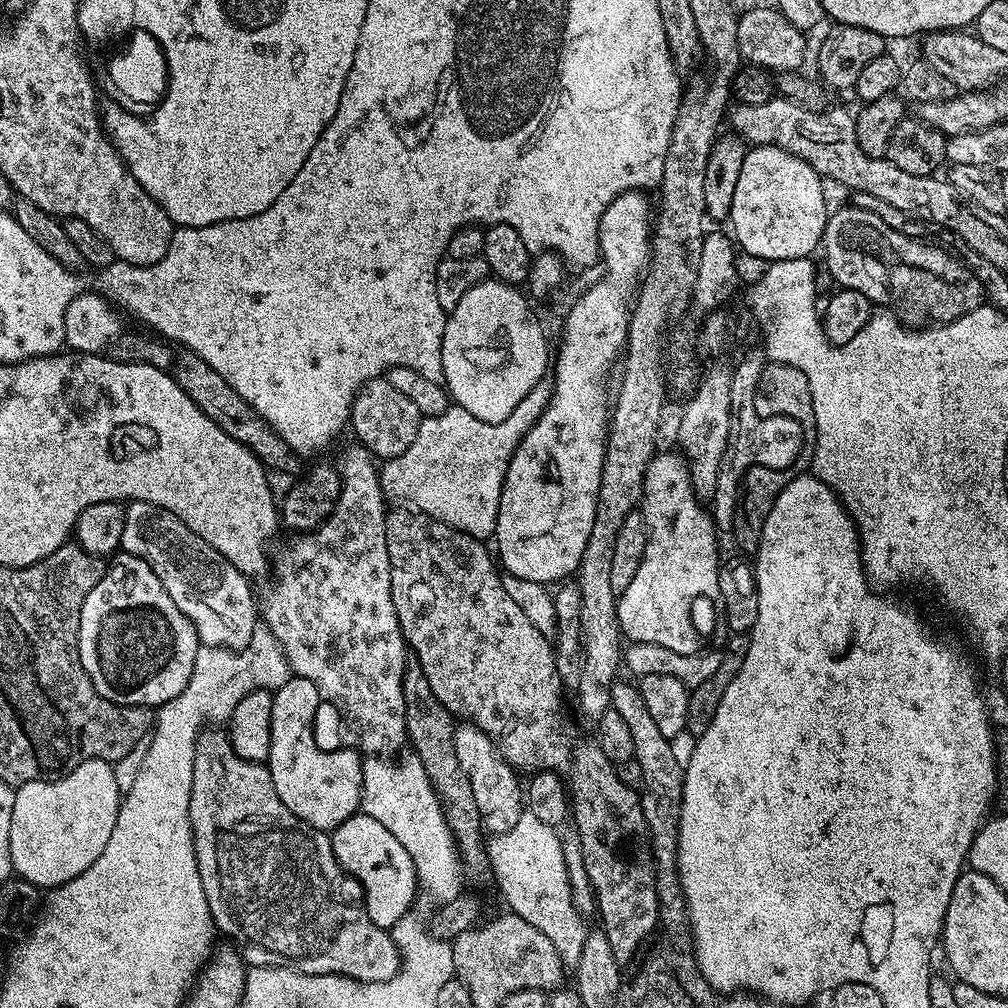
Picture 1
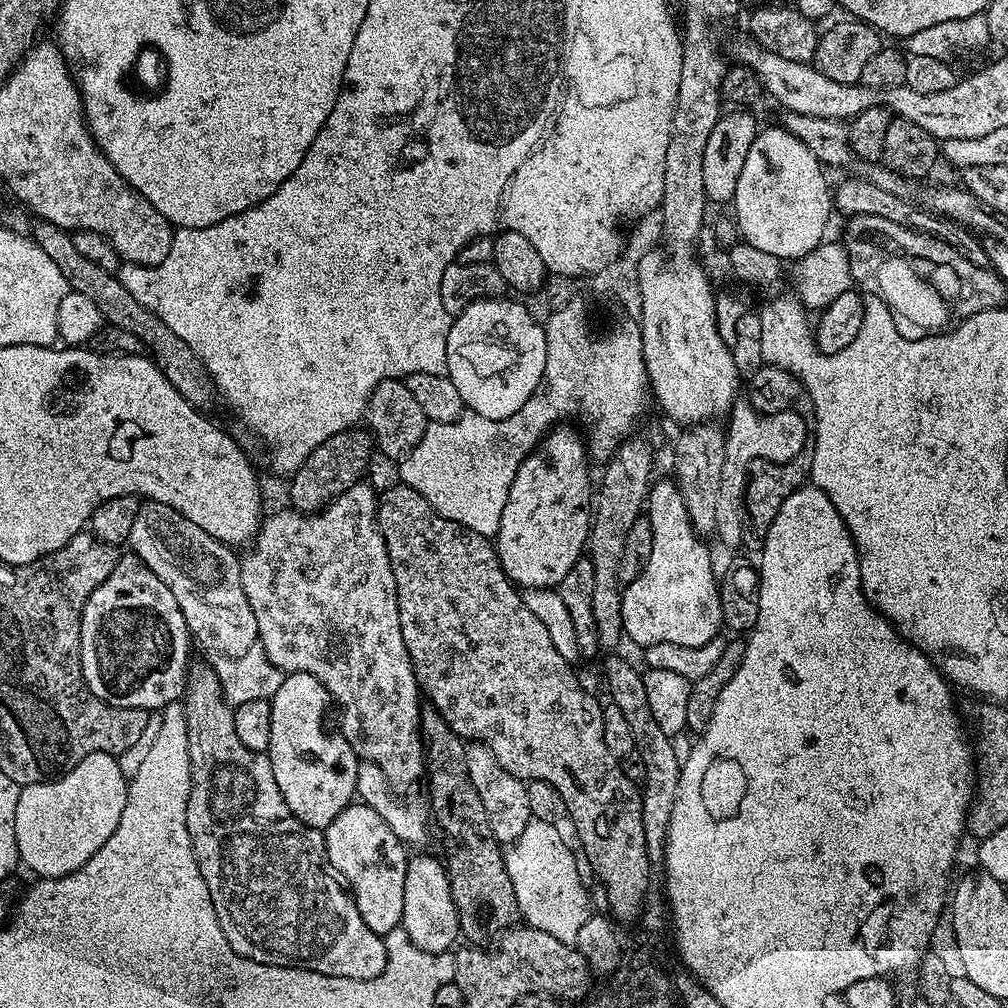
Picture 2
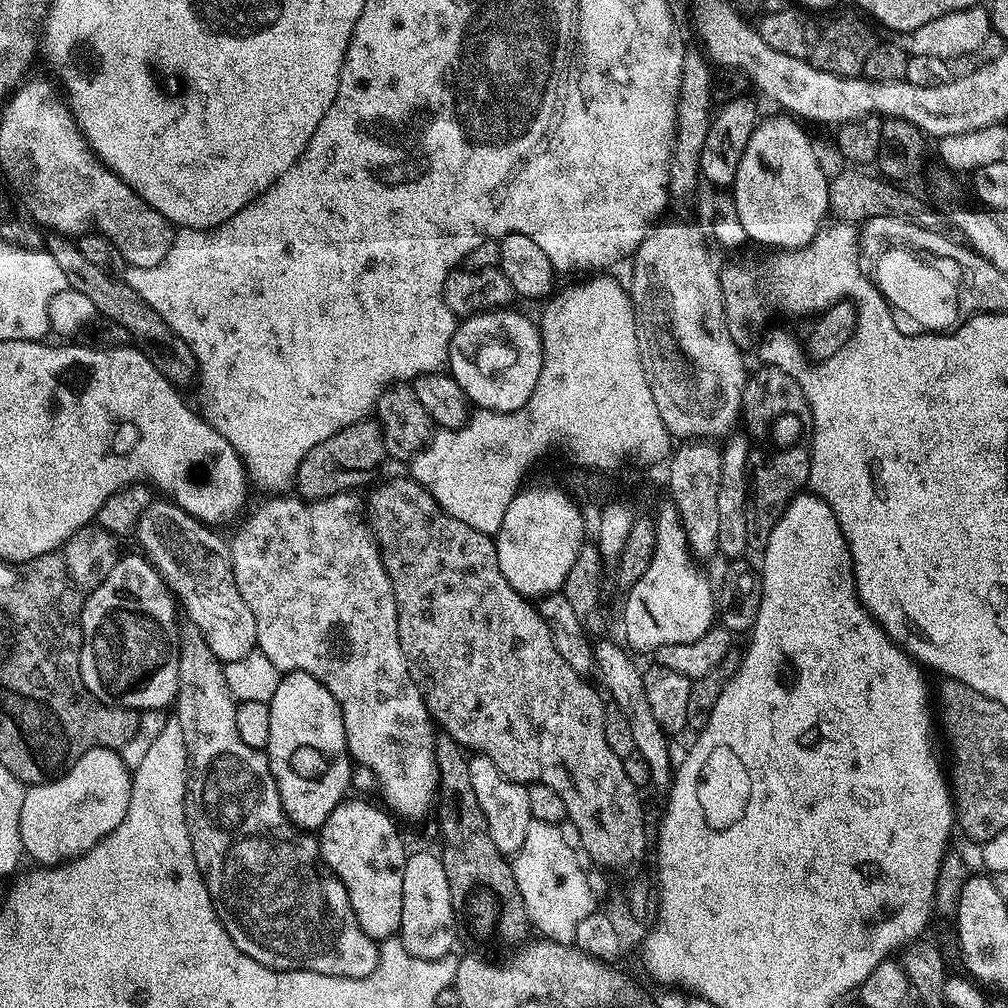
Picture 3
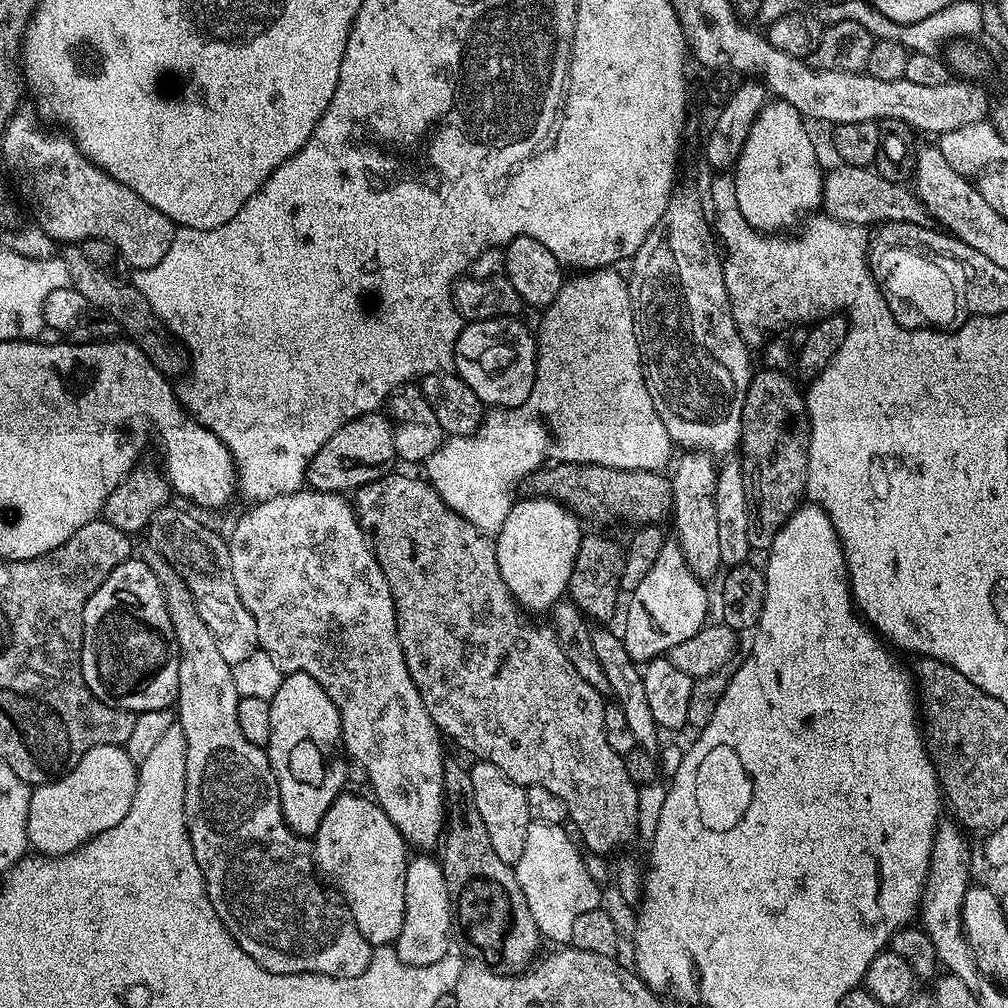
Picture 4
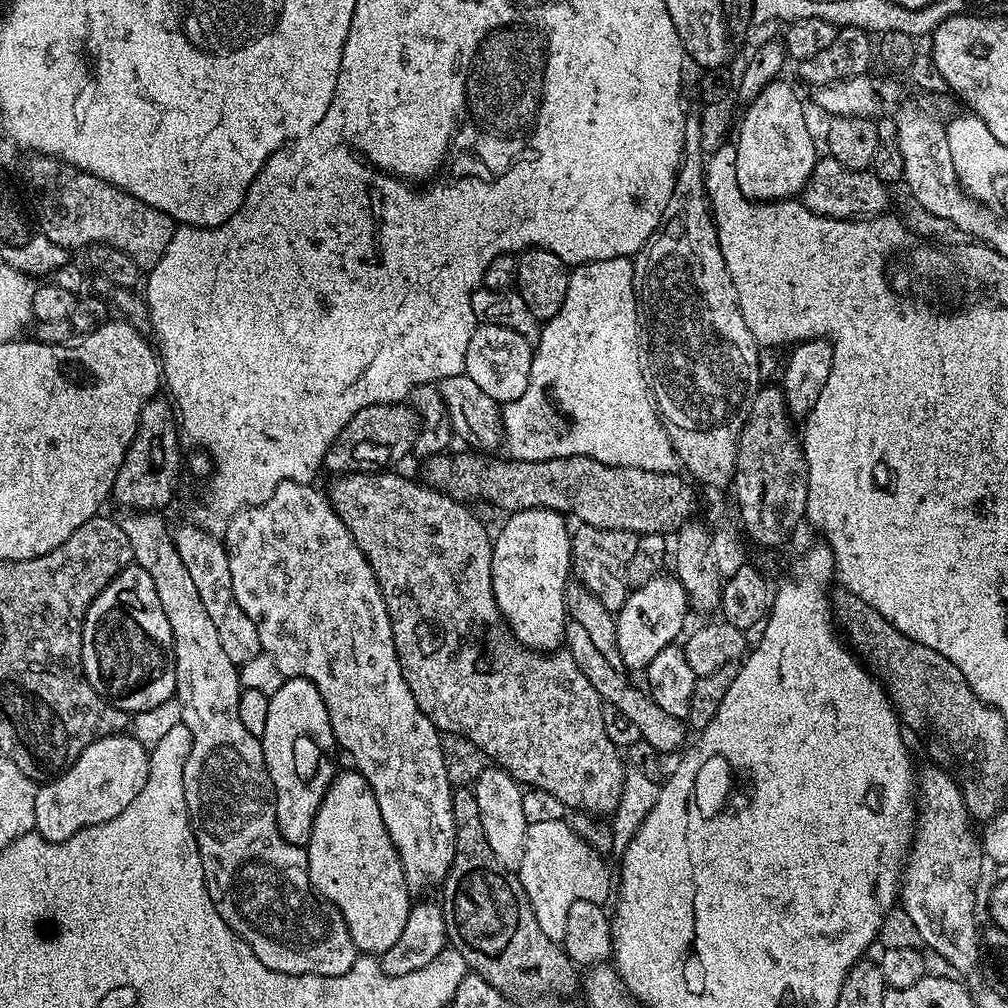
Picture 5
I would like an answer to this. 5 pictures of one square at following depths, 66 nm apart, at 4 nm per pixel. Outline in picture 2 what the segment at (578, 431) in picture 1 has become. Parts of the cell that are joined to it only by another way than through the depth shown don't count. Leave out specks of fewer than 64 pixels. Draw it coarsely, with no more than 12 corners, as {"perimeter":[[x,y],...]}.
{"perimeter":[[556,426],[518,466],[494,543],[521,589],[582,559],[594,480]]}

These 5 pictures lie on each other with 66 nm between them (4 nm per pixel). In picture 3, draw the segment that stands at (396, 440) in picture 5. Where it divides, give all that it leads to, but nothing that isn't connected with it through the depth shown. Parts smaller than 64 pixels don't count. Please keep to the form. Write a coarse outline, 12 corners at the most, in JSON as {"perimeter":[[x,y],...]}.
{"perimeter":[[362,419],[302,458],[295,495],[309,502],[359,489],[386,453]]}

